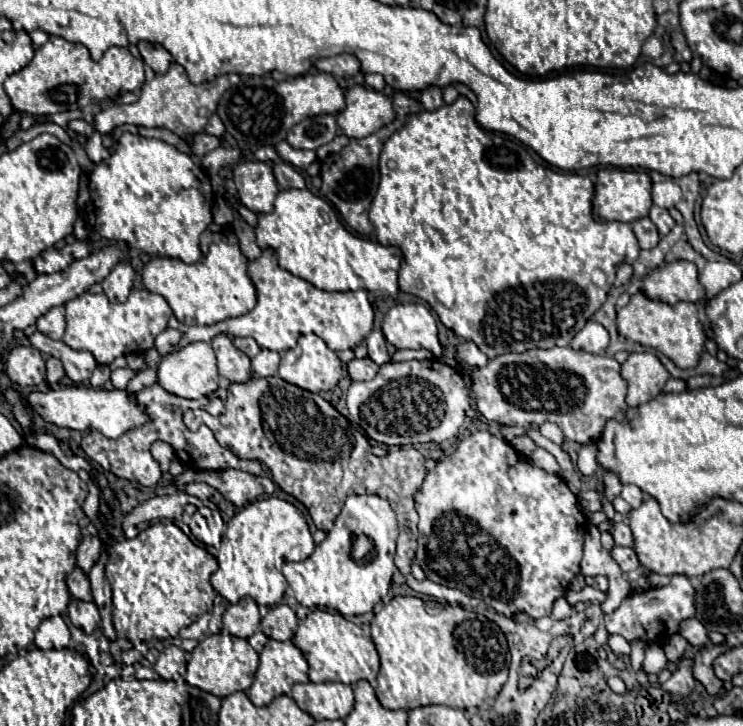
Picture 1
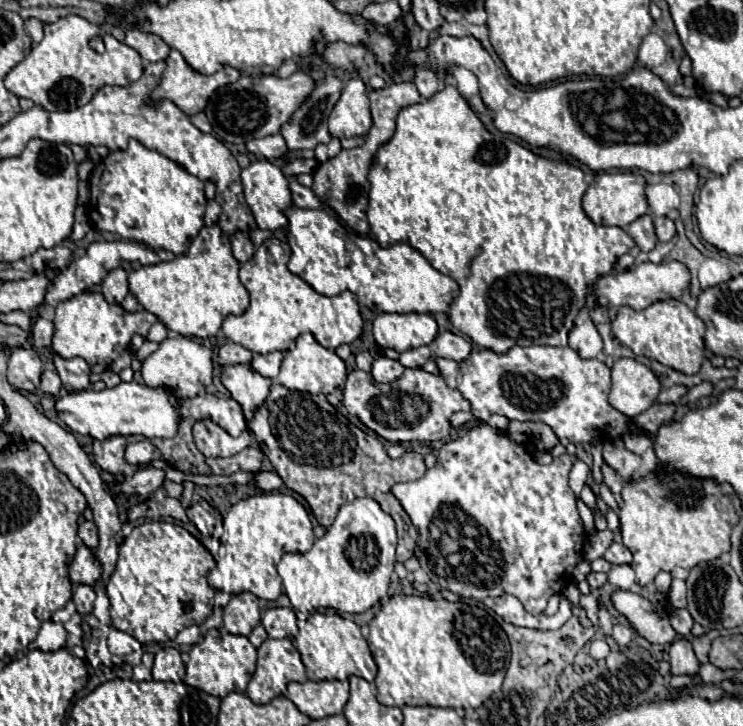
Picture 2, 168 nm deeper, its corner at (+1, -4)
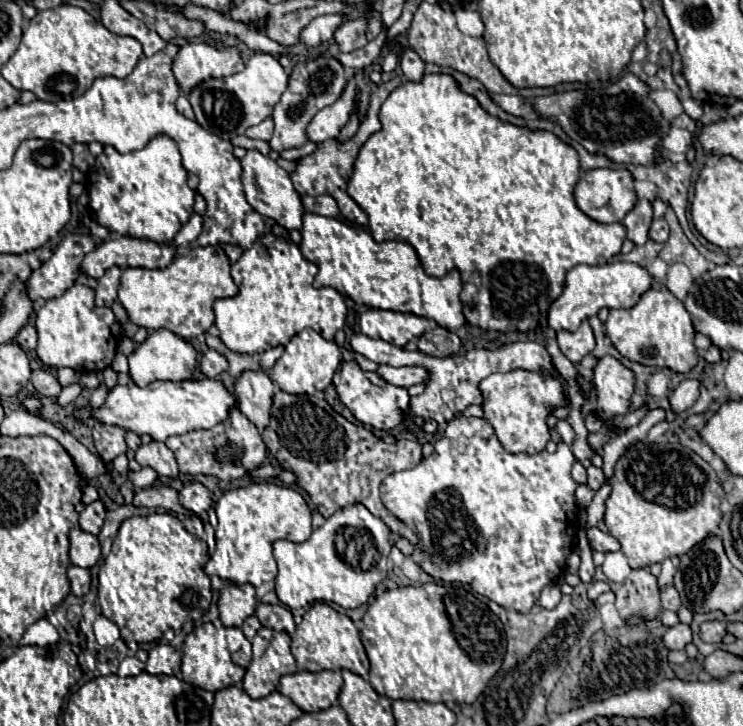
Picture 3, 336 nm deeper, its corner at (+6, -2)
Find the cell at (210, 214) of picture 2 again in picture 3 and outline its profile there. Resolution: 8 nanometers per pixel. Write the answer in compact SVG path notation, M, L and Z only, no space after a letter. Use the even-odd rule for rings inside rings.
M193 213L193 217L183 225L183 229L171 241L171 245L173 247L187 247L187 245L191 245L193 241L197 241L197 237L201 233L201 227L203 227L203 217L197 215L197 213Z

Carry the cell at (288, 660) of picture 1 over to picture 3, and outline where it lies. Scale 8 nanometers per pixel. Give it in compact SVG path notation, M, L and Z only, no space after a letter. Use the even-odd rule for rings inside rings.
M261 627L253 643L253 661L245 671L243 689L249 697L261 699L277 689L283 675L297 673L287 633L277 633Z

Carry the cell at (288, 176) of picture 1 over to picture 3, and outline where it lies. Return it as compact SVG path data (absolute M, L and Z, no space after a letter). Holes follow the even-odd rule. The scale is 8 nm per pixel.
M303 195L301 203L303 203L305 211L313 211L313 213L319 213L319 215L325 215L325 217L337 217L339 215L335 199L329 197L329 195L319 195L319 197Z

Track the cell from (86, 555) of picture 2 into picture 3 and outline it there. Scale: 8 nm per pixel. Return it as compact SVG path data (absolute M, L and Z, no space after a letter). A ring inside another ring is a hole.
M77 527L71 531L69 541L71 541L69 557L73 565L85 567L85 569L91 569L97 565L101 557L101 549L99 549L99 539L95 535L89 535Z

